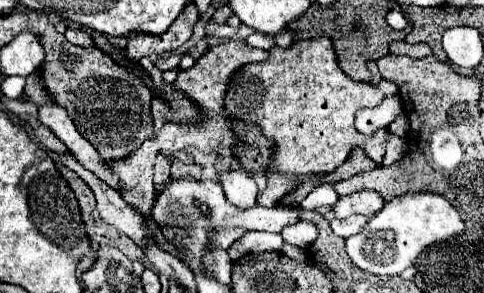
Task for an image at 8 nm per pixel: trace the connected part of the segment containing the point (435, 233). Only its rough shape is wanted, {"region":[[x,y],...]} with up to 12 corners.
{"region":[[437,193],[333,219],[355,267],[399,275],[465,231]]}

